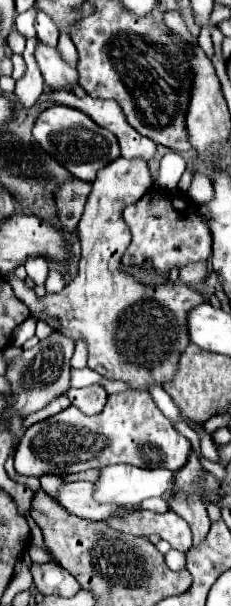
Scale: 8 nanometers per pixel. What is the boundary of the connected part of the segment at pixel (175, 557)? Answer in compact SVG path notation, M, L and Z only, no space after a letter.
M169 550L165 554L165 562L171 570L183 570L185 568L185 554L179 550Z

